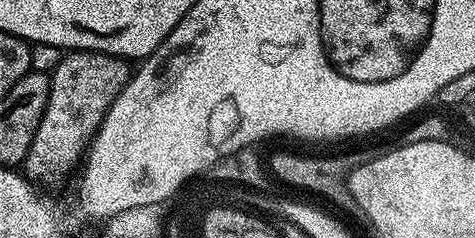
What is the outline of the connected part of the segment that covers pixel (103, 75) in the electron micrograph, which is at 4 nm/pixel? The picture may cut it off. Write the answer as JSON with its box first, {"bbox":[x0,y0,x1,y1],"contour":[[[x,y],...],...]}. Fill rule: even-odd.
{"bbox":[22,50,131,185],"contour":[[[71,50],[64,55],[60,64],[49,73],[49,102],[45,106],[41,126],[37,126],[37,134],[33,134],[29,154],[22,163],[32,181],[40,185],[51,184],[54,180],[65,179],[80,167],[104,114],[118,98],[119,91],[127,85],[131,74],[128,61],[104,52]]]}

